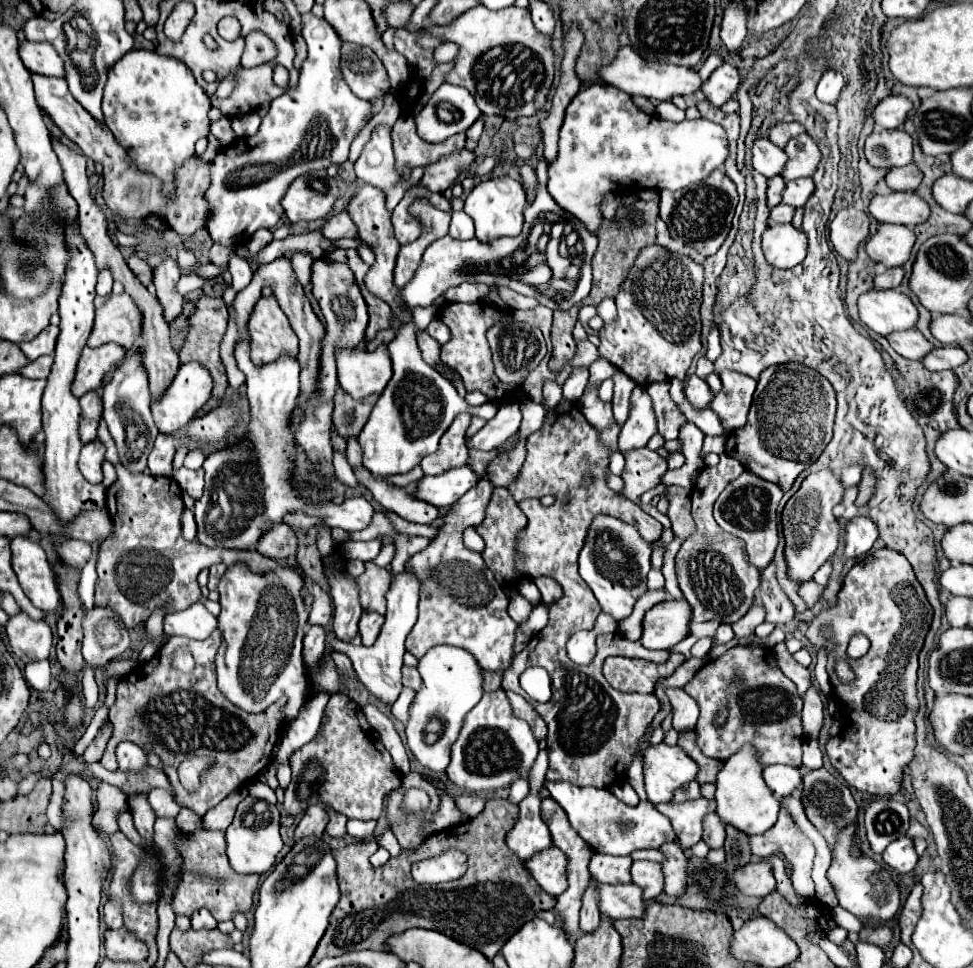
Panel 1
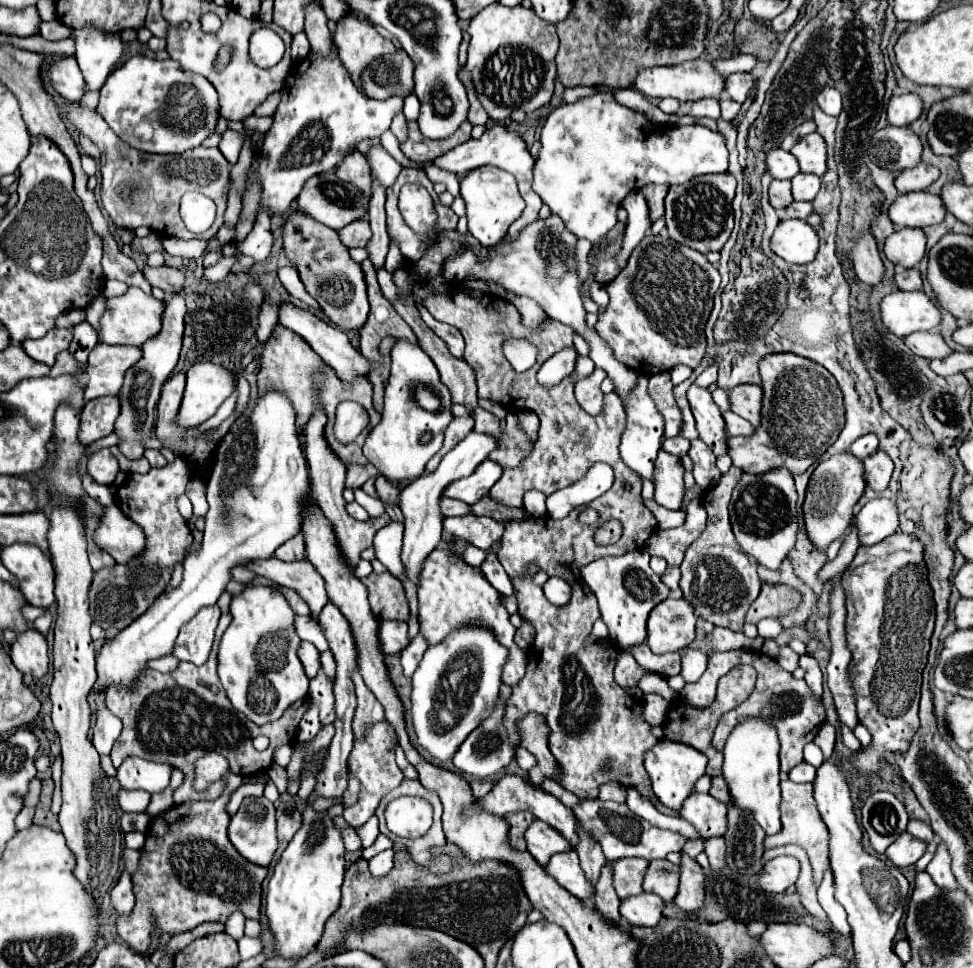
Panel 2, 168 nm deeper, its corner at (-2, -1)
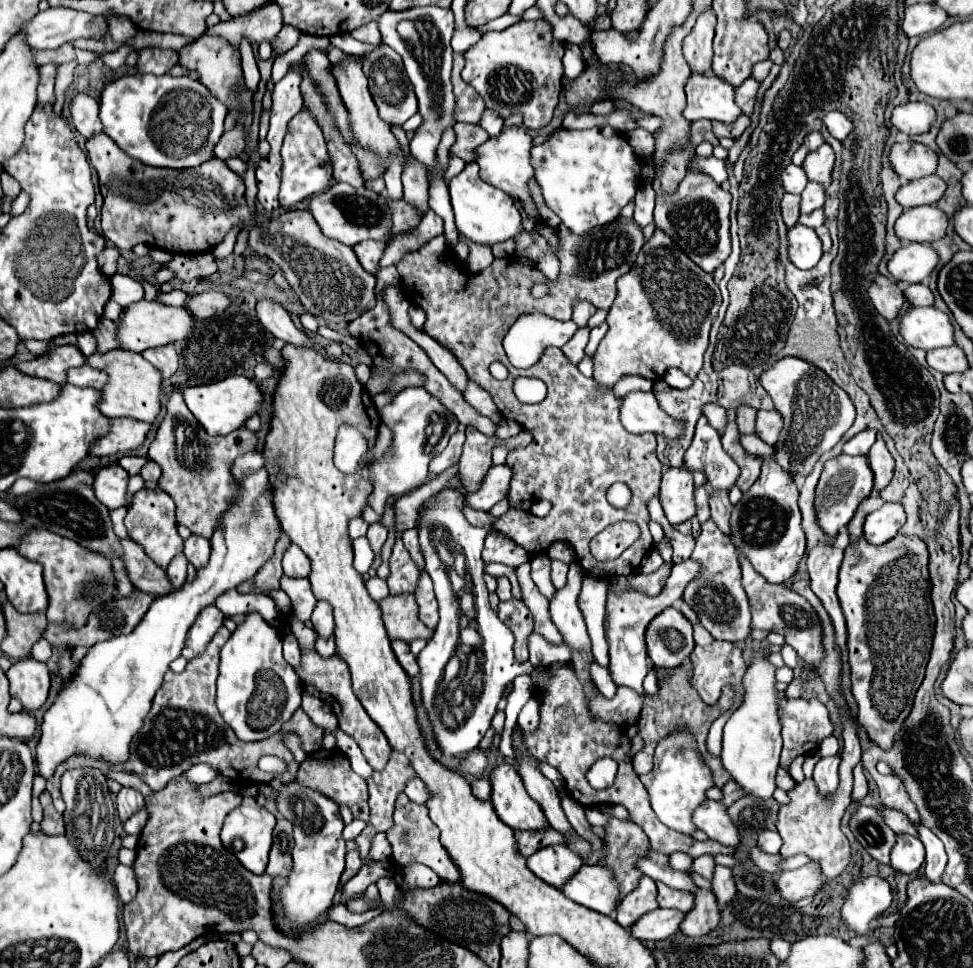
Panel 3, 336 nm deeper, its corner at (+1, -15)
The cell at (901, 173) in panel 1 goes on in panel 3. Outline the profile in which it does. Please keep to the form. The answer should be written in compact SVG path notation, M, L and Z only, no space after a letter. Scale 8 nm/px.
M932 174L914 182L906 182L898 192L896 200L904 206L904 210L914 208L914 206L924 206L924 204L936 204L946 192L946 182Z

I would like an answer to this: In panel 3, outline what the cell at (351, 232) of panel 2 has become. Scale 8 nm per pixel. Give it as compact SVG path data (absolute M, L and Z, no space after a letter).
M368 240L368 242L360 242L354 246L354 252L362 264L362 268L370 274L378 274L380 270L380 258L384 254L384 248L386 244L380 244L380 242L374 242L374 240Z

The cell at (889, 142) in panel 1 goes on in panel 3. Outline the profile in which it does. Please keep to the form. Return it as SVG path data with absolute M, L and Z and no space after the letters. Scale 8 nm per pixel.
M920 142L894 144L890 150L890 164L902 180L918 180L936 172L938 154Z

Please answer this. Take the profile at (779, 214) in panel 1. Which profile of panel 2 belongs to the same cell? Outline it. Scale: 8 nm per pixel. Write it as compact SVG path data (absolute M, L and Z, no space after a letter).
M791 202L791 204L783 210L783 214L785 214L787 218L799 218L799 220L805 220L811 212L813 212L811 202Z

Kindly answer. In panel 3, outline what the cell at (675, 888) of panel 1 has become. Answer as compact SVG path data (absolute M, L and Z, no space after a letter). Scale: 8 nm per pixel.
M708 890L694 894L696 906L692 912L686 914L686 920L680 924L680 932L688 938L700 938L712 932L720 924L720 910L716 904L716 896Z

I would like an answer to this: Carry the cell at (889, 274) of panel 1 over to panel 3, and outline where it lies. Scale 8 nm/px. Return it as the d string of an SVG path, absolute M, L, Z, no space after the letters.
M910 284L904 290L904 296L908 298L912 306L932 306L934 304L934 294L924 284Z

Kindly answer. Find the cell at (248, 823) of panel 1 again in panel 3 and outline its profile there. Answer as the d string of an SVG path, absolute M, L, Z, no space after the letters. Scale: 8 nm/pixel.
M244 790L242 804L226 816L226 822L222 828L222 844L242 862L244 868L248 868L254 874L264 874L268 864L268 852L272 846L272 830L276 826L276 818L266 808L262 808L254 796L256 796L256 790Z

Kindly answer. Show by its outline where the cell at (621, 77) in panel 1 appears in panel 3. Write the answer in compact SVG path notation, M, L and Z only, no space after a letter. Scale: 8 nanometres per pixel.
M692 74L686 84L688 106L684 110L684 118L694 122L700 118L718 120L718 122L734 122L742 110L734 102L736 88L718 76L696 76Z

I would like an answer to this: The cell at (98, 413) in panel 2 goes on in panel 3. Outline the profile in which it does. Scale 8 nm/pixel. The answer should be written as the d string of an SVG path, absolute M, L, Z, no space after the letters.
M114 418L110 434L94 442L90 456L126 454L130 450L136 450L138 446L142 446L148 430L148 422L136 422L132 418Z

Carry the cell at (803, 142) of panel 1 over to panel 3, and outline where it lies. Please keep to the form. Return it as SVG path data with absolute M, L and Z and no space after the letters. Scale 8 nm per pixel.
M824 142L818 150L806 156L804 166L808 174L808 180L820 182L824 186L830 186L832 182L832 168L834 168L834 150Z

